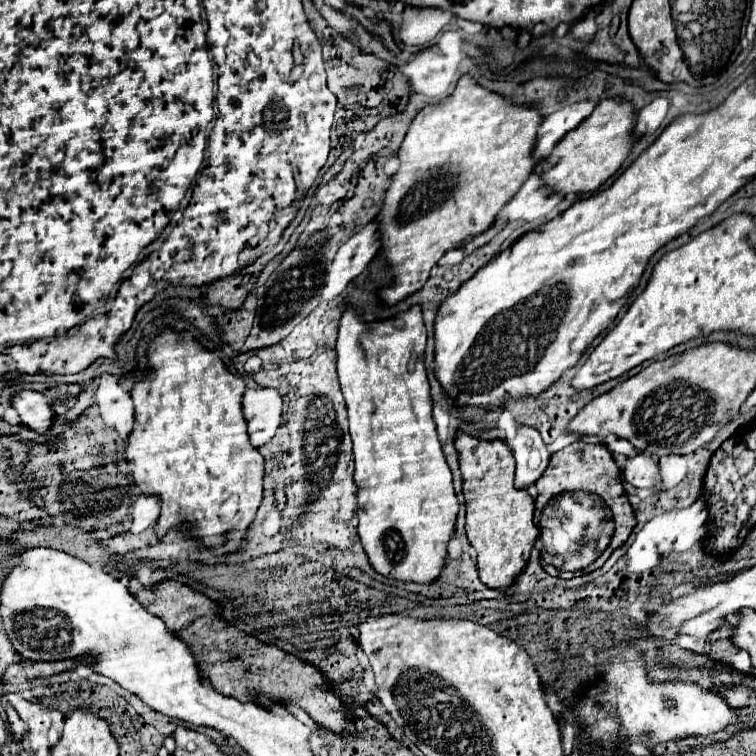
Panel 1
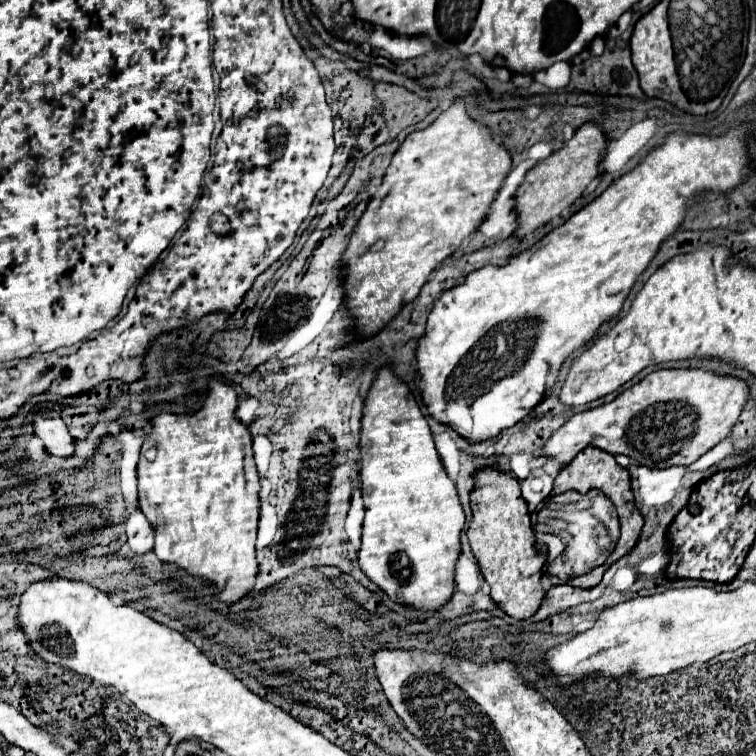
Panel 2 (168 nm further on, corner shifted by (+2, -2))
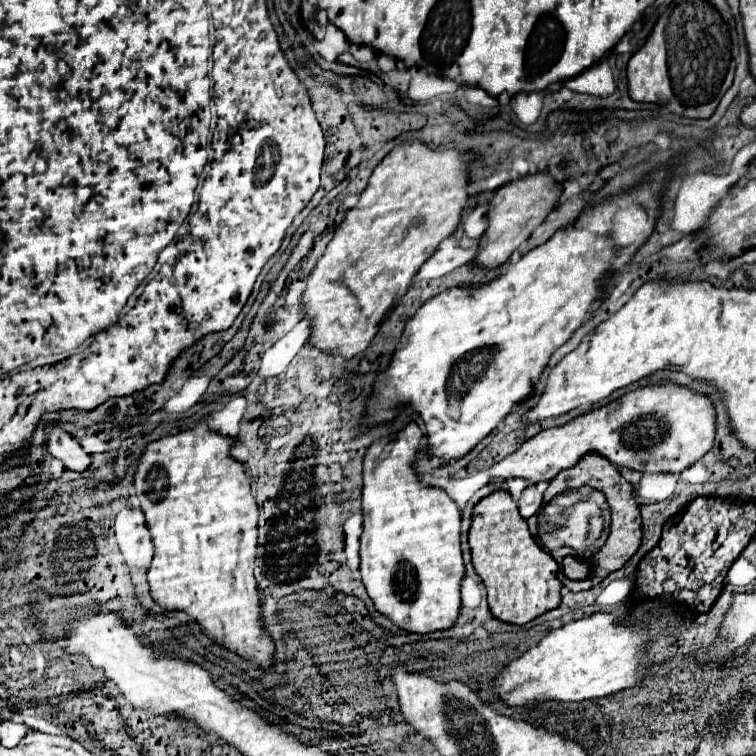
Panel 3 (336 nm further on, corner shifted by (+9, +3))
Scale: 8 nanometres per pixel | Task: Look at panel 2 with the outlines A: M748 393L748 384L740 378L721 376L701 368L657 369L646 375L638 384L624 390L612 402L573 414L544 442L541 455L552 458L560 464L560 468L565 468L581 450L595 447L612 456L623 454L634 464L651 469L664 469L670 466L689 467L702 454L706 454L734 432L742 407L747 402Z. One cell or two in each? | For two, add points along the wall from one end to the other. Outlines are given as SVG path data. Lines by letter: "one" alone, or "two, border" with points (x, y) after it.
A: one

